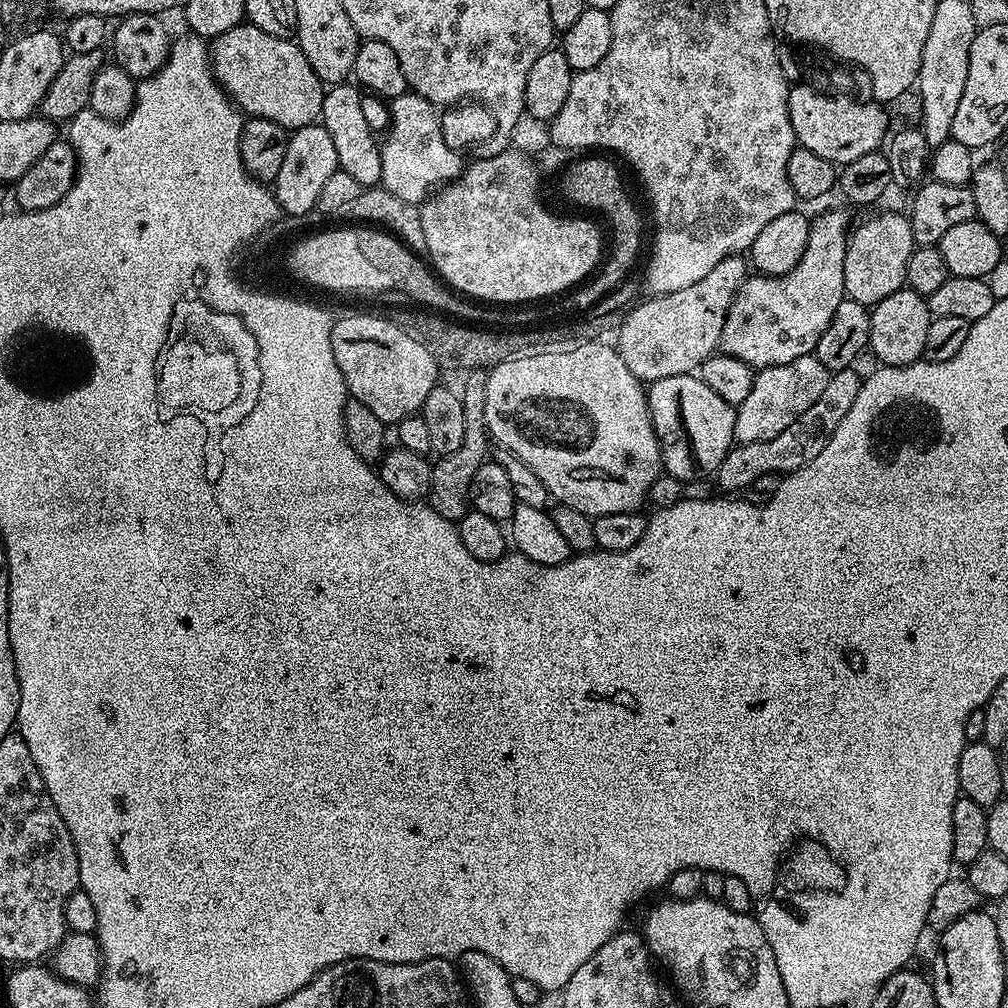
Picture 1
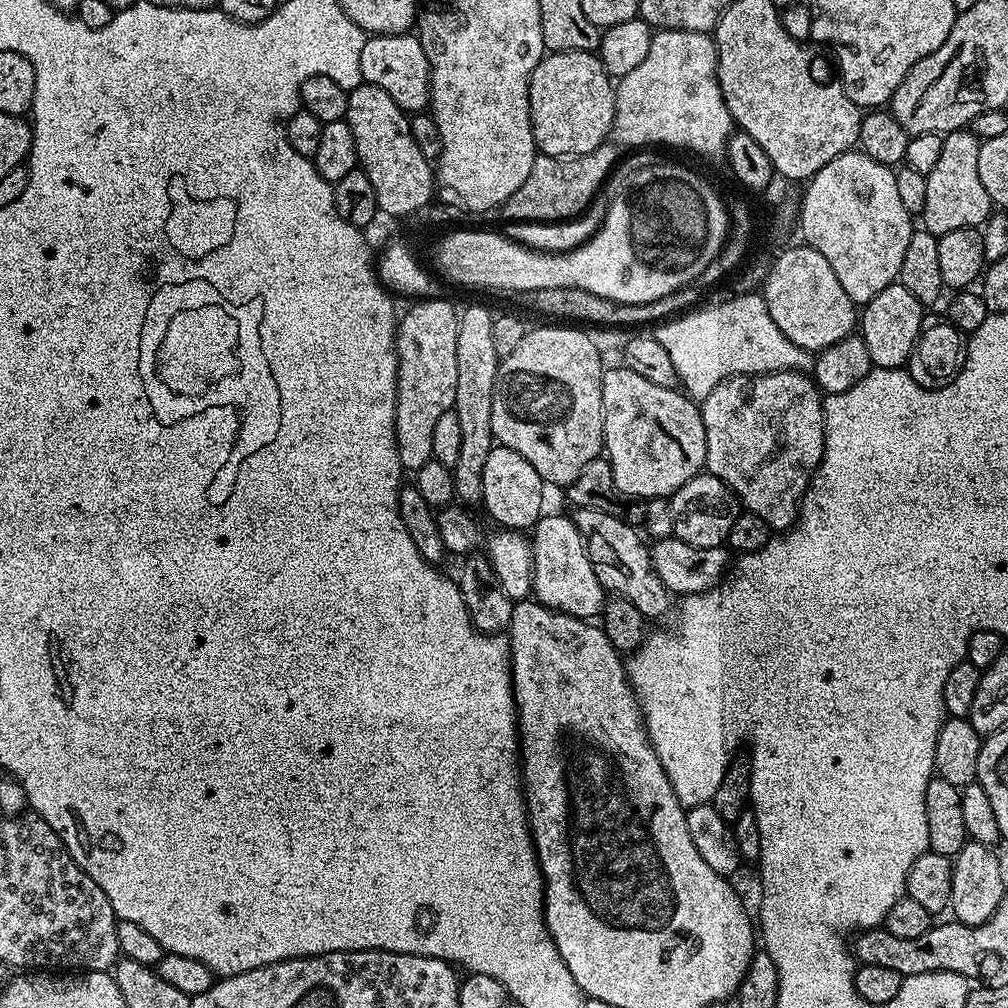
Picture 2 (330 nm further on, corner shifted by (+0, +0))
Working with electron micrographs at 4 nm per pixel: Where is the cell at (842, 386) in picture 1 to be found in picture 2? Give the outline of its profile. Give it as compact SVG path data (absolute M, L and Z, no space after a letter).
M706 470L672 493L668 505L672 515L672 535L699 548L721 547L728 539L730 526L734 526L734 518L738 518L742 511L742 505L731 486Z

